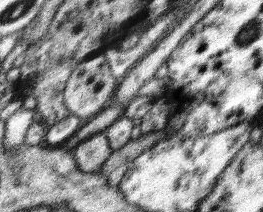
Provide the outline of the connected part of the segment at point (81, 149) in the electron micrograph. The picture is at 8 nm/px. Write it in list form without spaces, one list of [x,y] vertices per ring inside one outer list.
[[[101,131],[78,143],[71,152],[79,169],[88,173],[97,173],[111,156],[112,150],[106,132]]]

